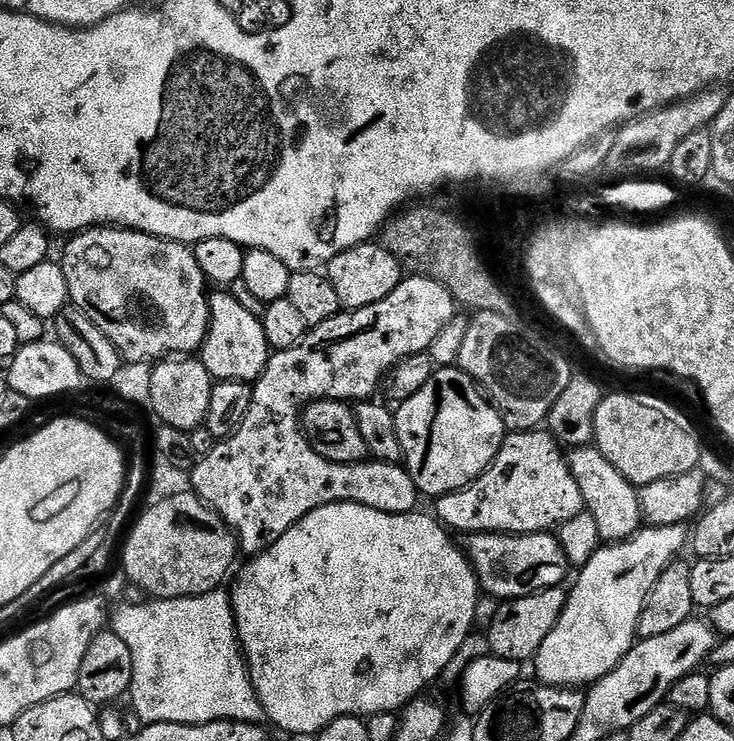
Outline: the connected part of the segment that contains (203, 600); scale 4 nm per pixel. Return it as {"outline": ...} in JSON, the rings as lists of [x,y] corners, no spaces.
{"outline":[[[217,590],[214,592],[207,592],[206,594],[202,594],[201,596],[183,596],[182,598],[174,598],[173,600],[157,600],[155,598],[149,599],[146,602],[139,603],[129,603],[124,602],[120,609],[113,611],[110,616],[110,628],[111,631],[116,632],[118,634],[118,638],[122,638],[122,642],[126,642],[126,646],[130,646],[130,658],[132,659],[132,686],[130,689],[130,701],[132,700],[132,708],[136,711],[136,716],[143,722],[145,725],[150,724],[209,724],[210,722],[214,722],[215,720],[238,720],[240,722],[250,722],[251,724],[260,724],[261,721],[265,719],[264,707],[262,706],[262,702],[258,698],[258,694],[256,693],[256,687],[252,684],[252,676],[248,673],[248,662],[244,659],[244,650],[240,647],[240,635],[238,634],[238,630],[236,629],[236,615],[234,614],[234,610],[232,609],[232,598],[231,595],[227,591]]]}

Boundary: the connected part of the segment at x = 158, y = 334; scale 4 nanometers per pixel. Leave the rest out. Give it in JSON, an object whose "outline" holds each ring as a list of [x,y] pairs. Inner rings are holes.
{"outline":[[[97,226],[75,233],[69,240],[72,241],[64,248],[62,264],[64,273],[68,276],[71,303],[82,309],[108,335],[125,361],[134,363],[159,362],[165,358],[175,357],[177,354],[199,353],[204,346],[205,338],[208,336],[208,326],[212,323],[212,311],[208,305],[210,284],[209,281],[205,280],[202,266],[198,266],[198,258],[189,245],[179,244],[176,240],[164,240],[161,236],[151,236],[148,232],[138,232],[135,228],[119,226]]]}

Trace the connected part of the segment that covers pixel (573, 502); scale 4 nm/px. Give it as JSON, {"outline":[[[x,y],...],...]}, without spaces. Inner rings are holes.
{"outline":[[[547,430],[508,432],[494,462],[473,484],[439,497],[435,504],[436,519],[453,533],[463,534],[548,532],[585,507],[565,449]]]}

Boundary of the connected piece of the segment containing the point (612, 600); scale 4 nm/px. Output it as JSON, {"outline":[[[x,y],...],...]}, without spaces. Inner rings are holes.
{"outline":[[[674,524],[672,526],[641,527],[635,532],[631,540],[605,543],[579,569],[576,585],[568,592],[568,601],[550,634],[546,634],[546,642],[536,652],[535,679],[542,684],[554,684],[557,688],[570,688],[573,686],[591,686],[597,680],[601,680],[626,654],[631,650],[638,639],[642,610],[646,606],[646,598],[654,590],[662,570],[672,564],[672,561],[681,555],[680,552],[689,543],[690,536],[685,525]]]}

